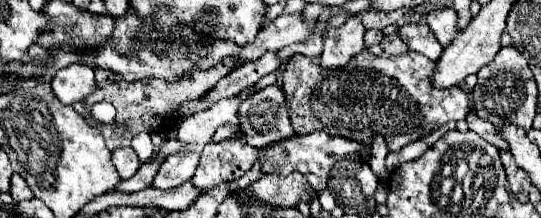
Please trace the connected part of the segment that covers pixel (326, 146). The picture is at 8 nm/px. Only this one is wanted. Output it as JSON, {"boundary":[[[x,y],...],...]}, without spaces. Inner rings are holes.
{"boundary":[[[314,131],[308,135],[294,135],[290,139],[270,145],[266,151],[260,153],[260,167],[262,173],[278,173],[278,175],[290,175],[298,171],[308,179],[308,183],[314,187],[316,193],[322,193],[326,189],[326,169],[330,169],[340,159],[358,155],[360,149],[362,145],[356,141],[344,137],[332,137],[324,131]]]}

